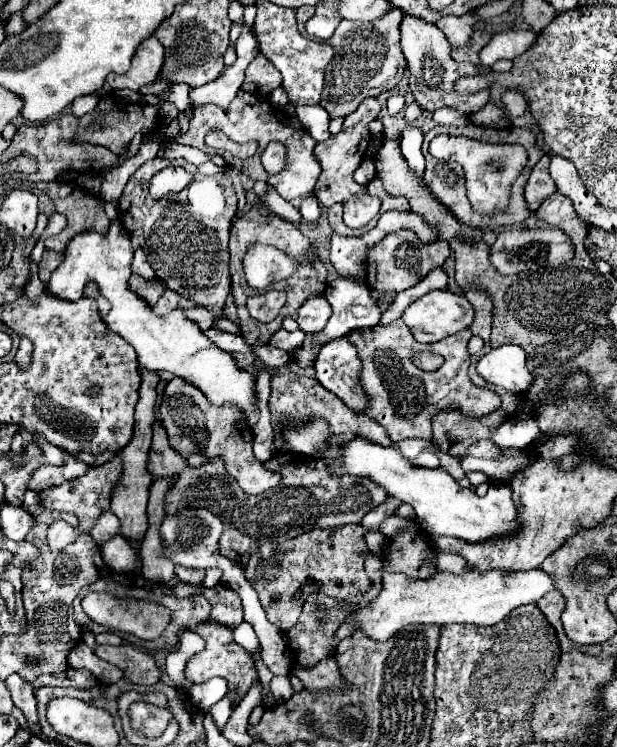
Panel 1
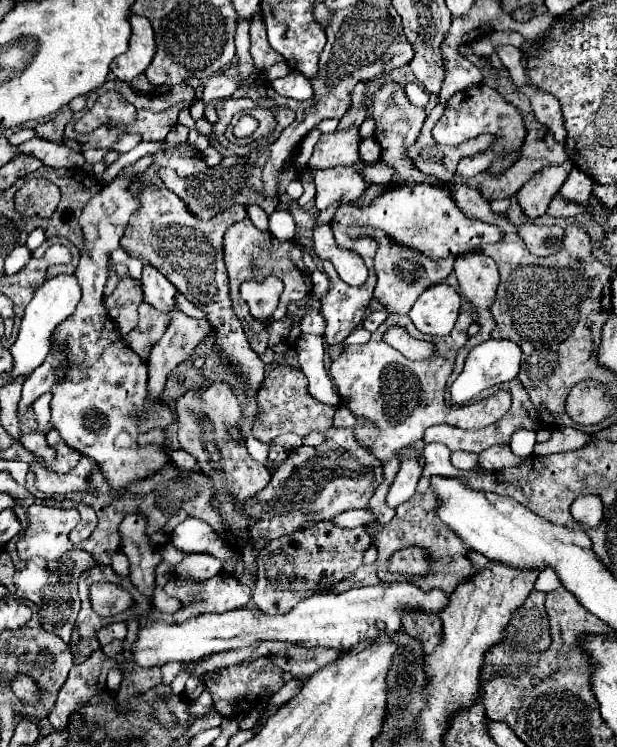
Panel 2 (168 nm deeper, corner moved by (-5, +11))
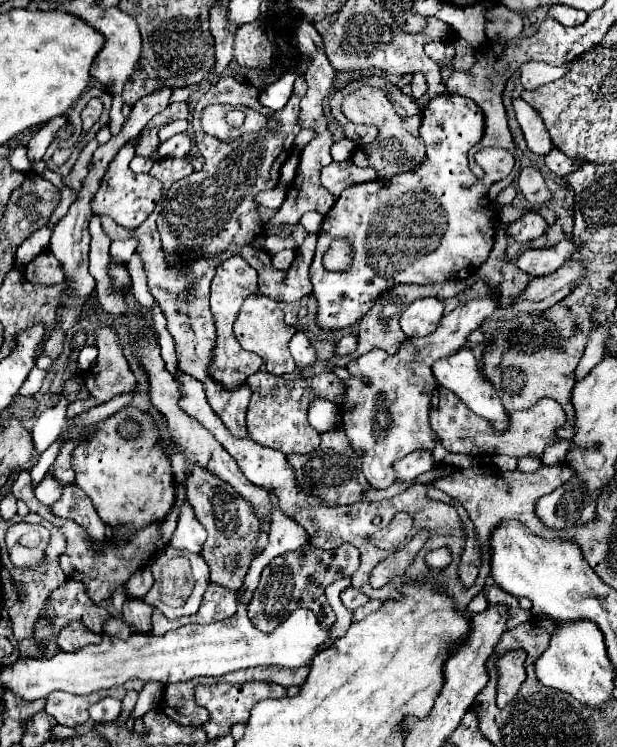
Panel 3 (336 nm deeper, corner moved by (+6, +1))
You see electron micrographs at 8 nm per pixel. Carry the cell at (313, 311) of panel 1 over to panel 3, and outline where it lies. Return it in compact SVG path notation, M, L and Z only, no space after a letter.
M297 331L289 343L289 349L291 349L291 355L297 363L297 367L309 367L315 363L317 355L315 355L315 349L309 341L309 337L303 333L303 331Z

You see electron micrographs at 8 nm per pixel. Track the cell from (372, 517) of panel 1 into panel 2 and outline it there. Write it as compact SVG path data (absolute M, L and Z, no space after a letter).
M404 447L398 453L398 459L400 459L400 469L398 469L398 475L390 487L388 497L386 497L390 507L398 507L400 503L408 501L414 495L418 479L422 475L420 453L414 447Z

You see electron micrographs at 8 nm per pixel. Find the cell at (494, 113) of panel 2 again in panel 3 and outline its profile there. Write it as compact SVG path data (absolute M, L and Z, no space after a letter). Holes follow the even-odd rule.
M441 95L433 99L423 111L423 123L419 129L421 139L425 141L427 161L415 171L395 175L393 179L377 179L373 183L361 183L349 187L325 215L315 259L311 263L311 283L313 297L317 299L317 327L325 331L343 331L355 325L373 305L373 299L397 283L417 283L431 285L443 281L463 281L471 277L489 257L493 249L493 223L497 221L495 211L487 207L485 191L489 185L501 181L513 169L513 155L503 148L488 147L478 151L474 159L485 172L483 179L477 179L469 169L467 153L473 145L481 143L485 135L485 115L475 101L461 95ZM329 237L347 237L353 243L355 259L349 271L327 271L323 267L323 255L329 249Z

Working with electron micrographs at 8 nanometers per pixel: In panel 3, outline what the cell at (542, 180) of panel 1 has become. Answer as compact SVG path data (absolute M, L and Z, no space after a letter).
M525 213L523 217L519 217L507 227L507 233L515 241L531 241L531 239L541 237L545 229L547 229L547 223L539 213Z

